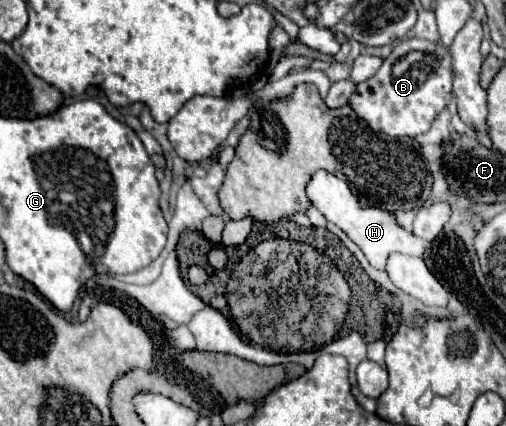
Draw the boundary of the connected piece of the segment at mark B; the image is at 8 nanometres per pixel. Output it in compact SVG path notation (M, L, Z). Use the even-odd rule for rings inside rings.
M413 37L395 45L391 55L383 59L379 71L355 87L349 105L375 133L385 133L389 137L417 137L431 127L435 115L447 105L451 79L449 49Z

